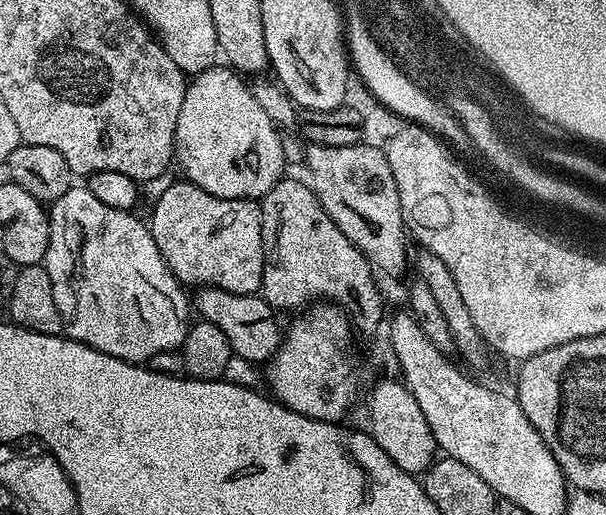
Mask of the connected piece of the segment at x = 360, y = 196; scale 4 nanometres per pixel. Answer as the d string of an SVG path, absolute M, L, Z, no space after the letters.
M364 142L340 147L312 143L306 150L305 167L311 170L309 186L321 201L325 213L329 213L333 225L361 249L380 276L403 275L407 267L409 271L409 227L403 222L397 181L393 181L387 151Z

